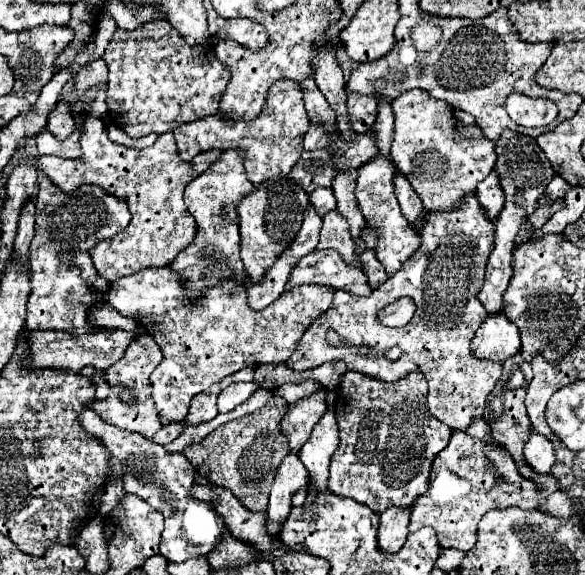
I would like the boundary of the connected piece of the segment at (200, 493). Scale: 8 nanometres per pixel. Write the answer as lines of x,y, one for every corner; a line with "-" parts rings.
197,483
191,487
191,497
199,499
199,501
207,501
207,503
211,503
211,505
215,505
215,503
219,501
219,497
211,491
211,487
207,487
207,485
197,485

